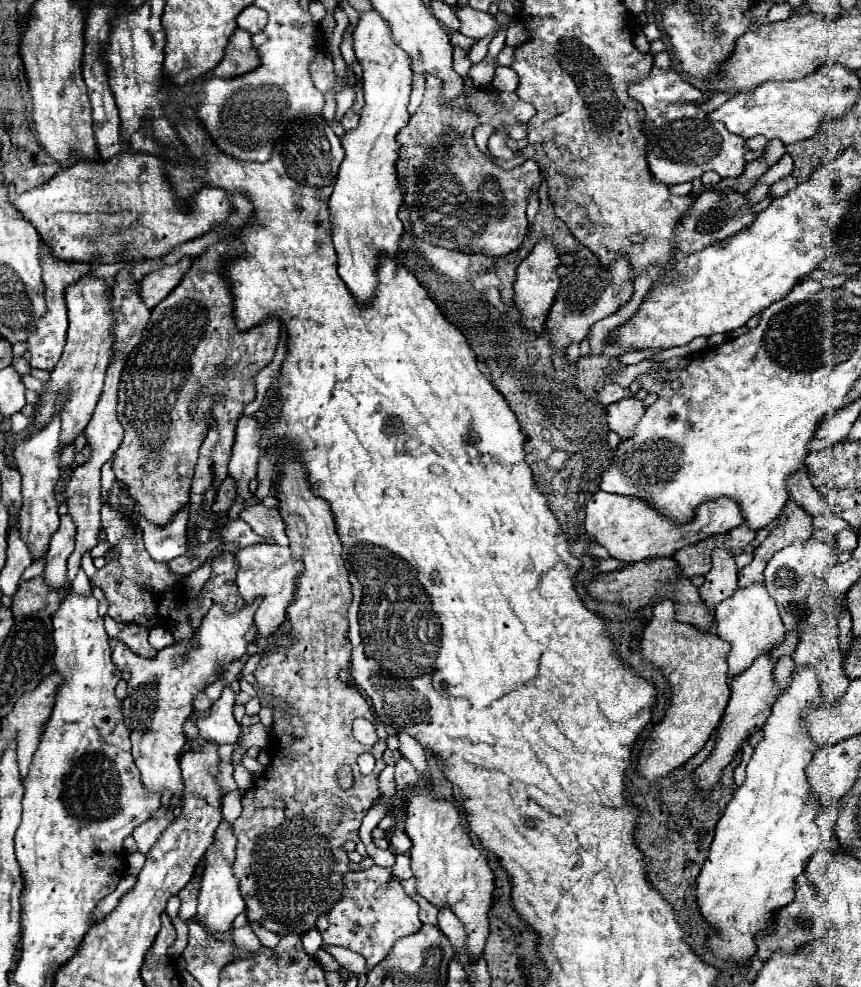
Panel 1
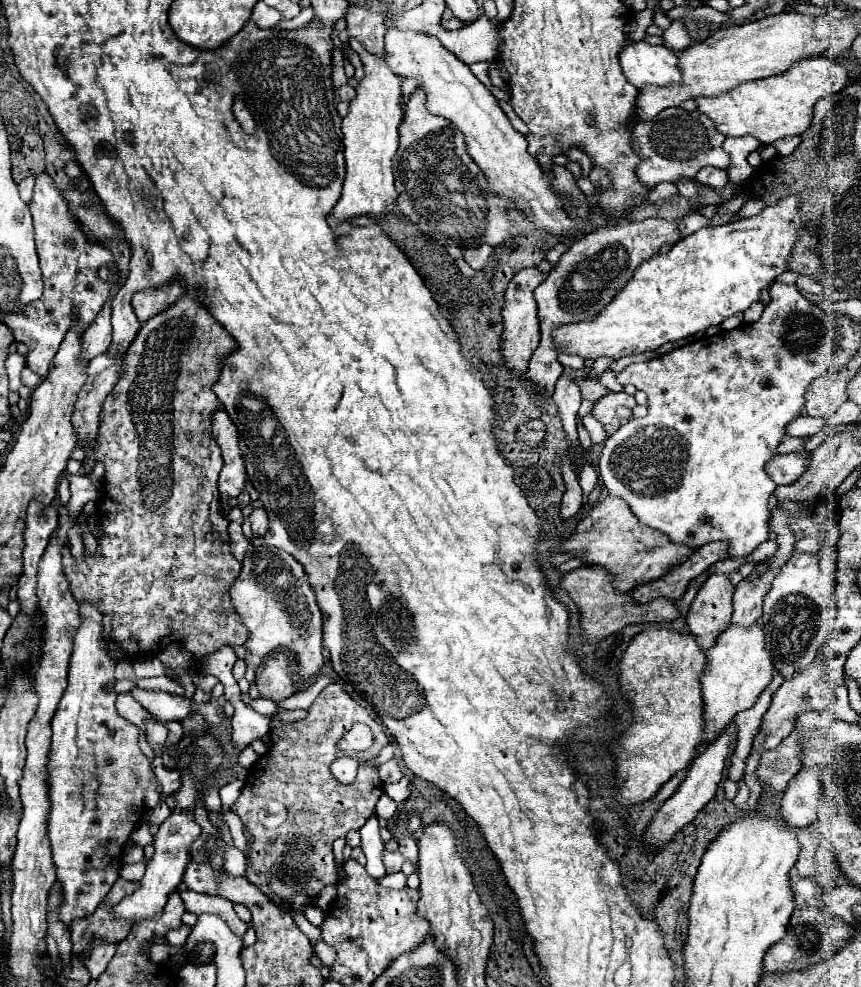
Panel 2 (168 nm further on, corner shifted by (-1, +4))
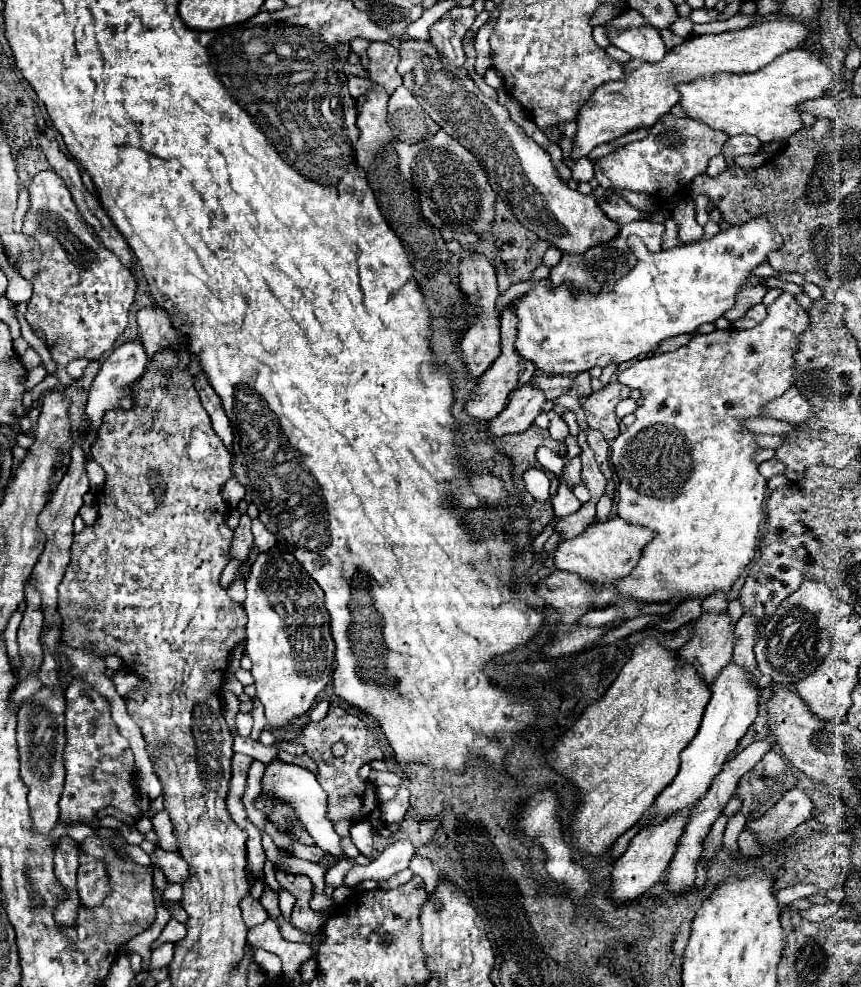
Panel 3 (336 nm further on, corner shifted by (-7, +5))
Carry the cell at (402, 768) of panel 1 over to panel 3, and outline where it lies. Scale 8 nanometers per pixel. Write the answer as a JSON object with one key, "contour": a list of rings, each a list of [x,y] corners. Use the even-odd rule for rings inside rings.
{"contour":[[[399,787],[399,793],[395,799],[379,805],[383,813],[382,821],[386,824],[401,823],[409,809],[409,791],[407,787]]]}

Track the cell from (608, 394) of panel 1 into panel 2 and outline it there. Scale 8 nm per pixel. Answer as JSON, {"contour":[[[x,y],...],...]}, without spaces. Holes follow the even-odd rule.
{"contour":[[[577,378],[575,384],[581,390],[581,398],[591,400],[591,402],[597,402],[599,398],[603,398],[607,394],[607,388],[601,382],[595,382],[595,380],[589,380],[589,378]]]}

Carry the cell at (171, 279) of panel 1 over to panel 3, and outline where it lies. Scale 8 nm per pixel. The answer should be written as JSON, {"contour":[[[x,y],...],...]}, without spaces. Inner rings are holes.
{"contour":[[[157,305],[143,307],[137,313],[137,323],[139,323],[139,337],[143,341],[143,347],[147,355],[153,355],[165,345],[179,345],[177,341],[177,329],[171,323],[171,317],[165,309]]]}

